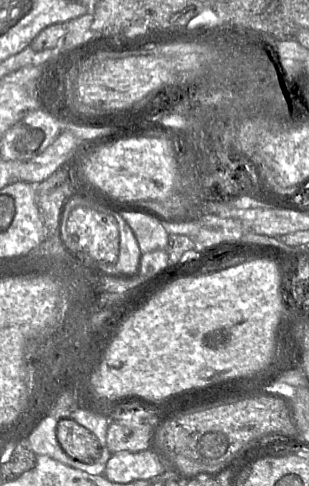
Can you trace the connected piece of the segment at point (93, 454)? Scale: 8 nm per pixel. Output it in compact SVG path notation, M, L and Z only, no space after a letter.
M72 419L60 420L56 438L62 450L76 461L94 463L101 455L96 436Z

